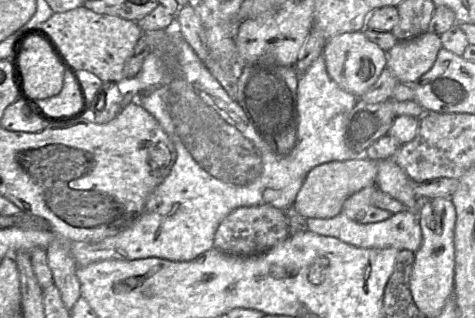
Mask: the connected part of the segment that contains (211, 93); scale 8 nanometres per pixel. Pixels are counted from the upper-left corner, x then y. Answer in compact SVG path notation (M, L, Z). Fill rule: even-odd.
M175 17L166 29L143 33L149 54L134 79L124 79L117 83L122 94L121 110L131 103L137 103L147 110L172 140L176 149L176 161L167 177L151 193L142 213L131 226L100 241L69 242L70 254L78 267L110 259L137 260L158 257L180 262L193 260L214 247L215 232L219 224L235 209L270 205L288 210L292 208L311 169L323 163L352 160L365 155L356 154L344 141L346 119L359 98L343 90L331 79L322 55L298 77L297 142L288 155L280 156L258 135L240 105L228 95L181 36Z

